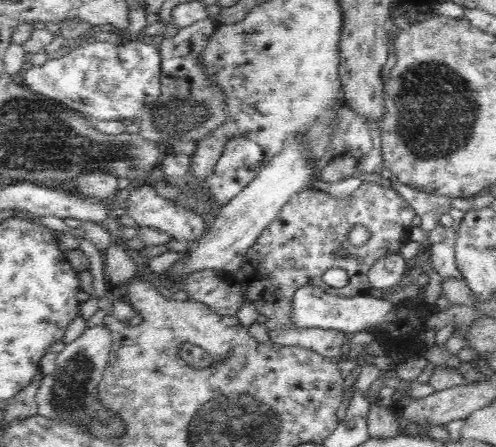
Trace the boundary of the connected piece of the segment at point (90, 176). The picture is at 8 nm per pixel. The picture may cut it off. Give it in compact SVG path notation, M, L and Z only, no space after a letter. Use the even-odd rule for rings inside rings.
M83 172L76 179L76 189L83 196L88 196L97 202L109 201L119 192L118 179L110 172Z

